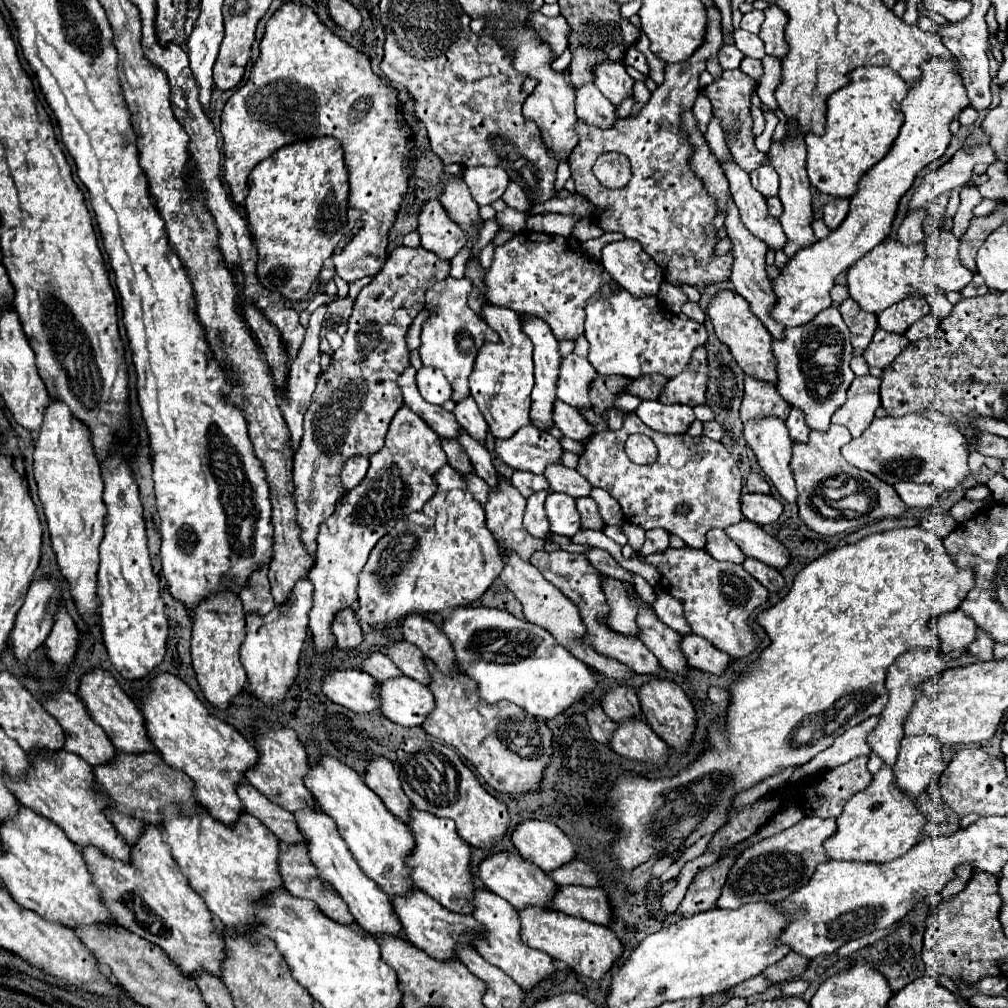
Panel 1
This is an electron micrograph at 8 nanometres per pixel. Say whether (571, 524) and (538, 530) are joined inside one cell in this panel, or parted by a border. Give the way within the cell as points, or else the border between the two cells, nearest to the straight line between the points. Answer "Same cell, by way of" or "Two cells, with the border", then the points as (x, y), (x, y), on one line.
Two cells, with the border (549, 491), (548, 497), (546, 498), (544, 504), (544, 508), (546, 511), (547, 521), (550, 523), (551, 531)

